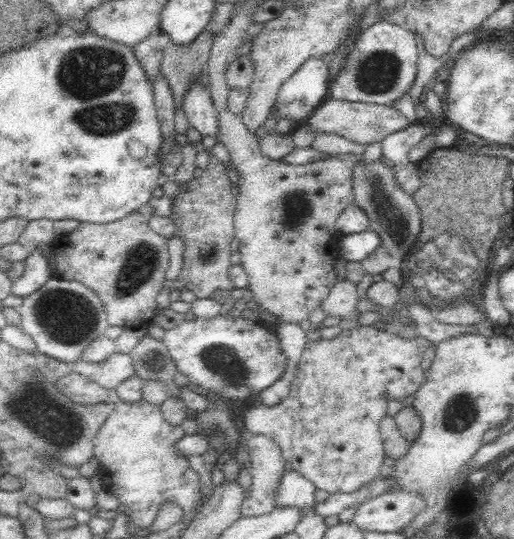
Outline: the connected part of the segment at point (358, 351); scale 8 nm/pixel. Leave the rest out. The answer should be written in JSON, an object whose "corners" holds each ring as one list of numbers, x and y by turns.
{"corners":[[361,325,351,330,344,330,338,337,330,340,325,340,321,337,318,340,310,340,306,343,306,348,302,353,289,395,284,397,278,405,269,407,268,405,260,404,256,405,256,407,250,407,248,411,244,411,242,413,242,421,244,421,245,432,248,435,257,434,271,438,280,446,280,449,283,451,283,458,290,465,290,469,297,471,300,475,308,479,308,481,311,481,314,488,325,491,328,494,355,493,361,488,364,488,366,483,373,481,380,473,383,473,385,467,382,462,385,456,385,447,379,431,380,423,384,420,384,417,388,416,387,406,389,401,401,401,403,398,415,394,422,386,425,371,422,370,421,363,424,352,430,345,431,343,427,339,418,335,410,338,400,337,386,330,378,330,372,325]]}

